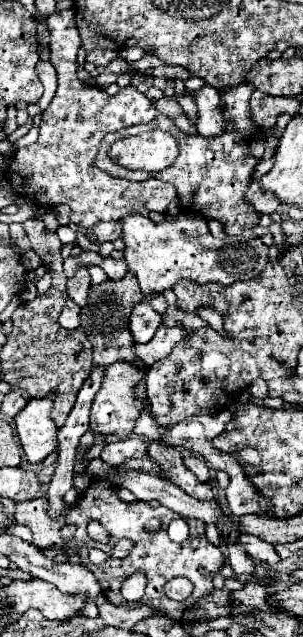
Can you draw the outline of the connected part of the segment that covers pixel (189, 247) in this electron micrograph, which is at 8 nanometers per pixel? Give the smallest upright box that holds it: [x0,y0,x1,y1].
[121,212,269,294]

